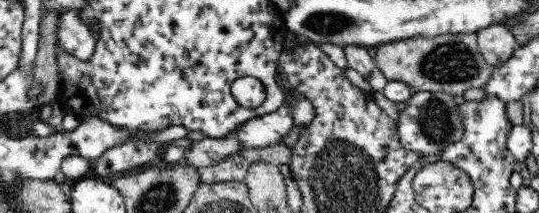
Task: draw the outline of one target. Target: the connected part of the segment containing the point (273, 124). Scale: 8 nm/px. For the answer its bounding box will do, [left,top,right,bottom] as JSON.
[234,95,295,150]

